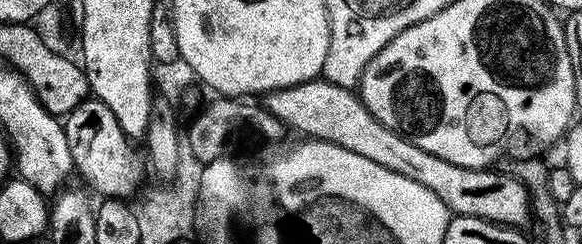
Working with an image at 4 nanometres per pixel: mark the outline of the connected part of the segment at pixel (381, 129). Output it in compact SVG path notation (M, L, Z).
M312 80L303 82L300 86L290 86L280 90L270 90L264 93L261 104L279 122L283 123L288 131L296 130L299 136L306 136L316 142L332 142L341 148L349 148L349 152L357 152L357 156L365 156L365 160L373 160L373 164L381 164L381 168L389 168L389 172L397 172L397 176L405 176L408 180L417 180L429 188L441 201L446 204L448 211L458 217L485 219L499 225L512 228L521 228L531 218L531 203L526 186L510 175L510 173L495 172L493 168L469 169L461 165L451 164L447 160L425 152L425 148L417 148L409 140L405 140L397 132L385 128L373 112L365 108L363 99L354 89L338 86L326 80Z

